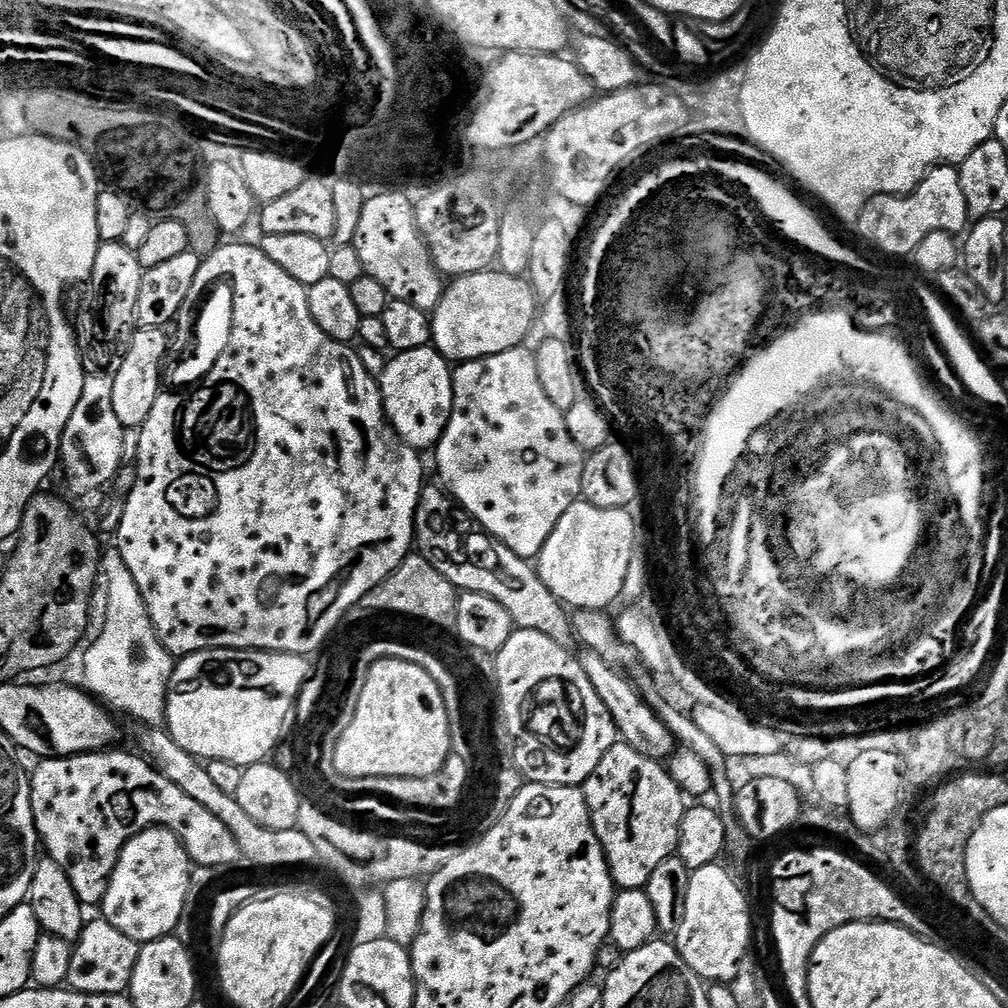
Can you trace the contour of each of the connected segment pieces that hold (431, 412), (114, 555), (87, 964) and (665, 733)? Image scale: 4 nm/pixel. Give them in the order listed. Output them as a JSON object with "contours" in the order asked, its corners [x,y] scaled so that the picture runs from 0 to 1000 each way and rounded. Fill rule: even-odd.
{"contours":[[[[429,343],[392,350],[382,360],[381,369],[375,374],[381,409],[389,426],[408,444],[429,446],[440,434],[444,417],[448,414],[449,372],[445,358]]],[[[114,546],[104,547],[101,552],[101,587],[102,583],[107,590],[107,608],[103,611],[103,620],[100,621],[95,636],[87,644],[86,642],[82,644],[82,647],[84,646],[82,682],[100,695],[108,699],[113,698],[125,709],[140,714],[143,720],[162,719],[167,708],[167,679],[171,676],[173,653],[155,632],[151,614],[145,605],[145,597],[133,577],[133,569],[125,565],[121,550]]],[[[102,911],[88,912],[83,918],[81,927],[73,935],[71,949],[69,950],[69,966],[66,979],[81,986],[113,986],[114,988],[126,985],[129,970],[133,970],[133,958],[137,958],[137,946],[140,938],[133,935],[133,931],[125,931],[121,923],[109,919],[109,915]]],[[[578,644],[573,654],[586,680],[593,686],[593,690],[603,704],[610,717],[612,727],[618,737],[626,740],[633,748],[646,754],[662,755],[669,746],[669,735],[663,721],[654,714],[651,706],[639,694],[638,689],[629,679],[625,679],[612,664],[597,654],[591,646]]]]}

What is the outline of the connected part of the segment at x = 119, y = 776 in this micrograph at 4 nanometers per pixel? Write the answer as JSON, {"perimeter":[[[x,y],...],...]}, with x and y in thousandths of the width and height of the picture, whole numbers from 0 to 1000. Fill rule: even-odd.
{"perimeter":[[[104,744],[101,746],[86,746],[80,750],[44,752],[37,757],[40,759],[37,760],[36,767],[33,765],[30,770],[36,827],[40,830],[43,844],[48,844],[45,845],[47,852],[56,855],[65,865],[65,871],[69,873],[69,879],[73,879],[73,887],[79,892],[80,897],[84,899],[90,899],[90,897],[95,897],[95,899],[102,898],[103,888],[107,882],[107,873],[113,867],[113,859],[117,855],[125,835],[129,831],[141,827],[146,821],[168,821],[183,837],[183,841],[187,844],[187,850],[189,851],[191,858],[198,860],[199,857],[202,861],[226,861],[229,857],[239,856],[238,840],[236,835],[232,835],[232,827],[228,827],[228,823],[224,823],[224,818],[213,808],[208,808],[208,804],[204,804],[204,800],[199,800],[197,796],[192,796],[192,792],[188,792],[183,785],[177,784],[177,780],[173,780],[173,776],[169,776],[169,772],[162,770],[142,749],[134,748],[135,750],[130,750],[127,746],[115,745]]]}

